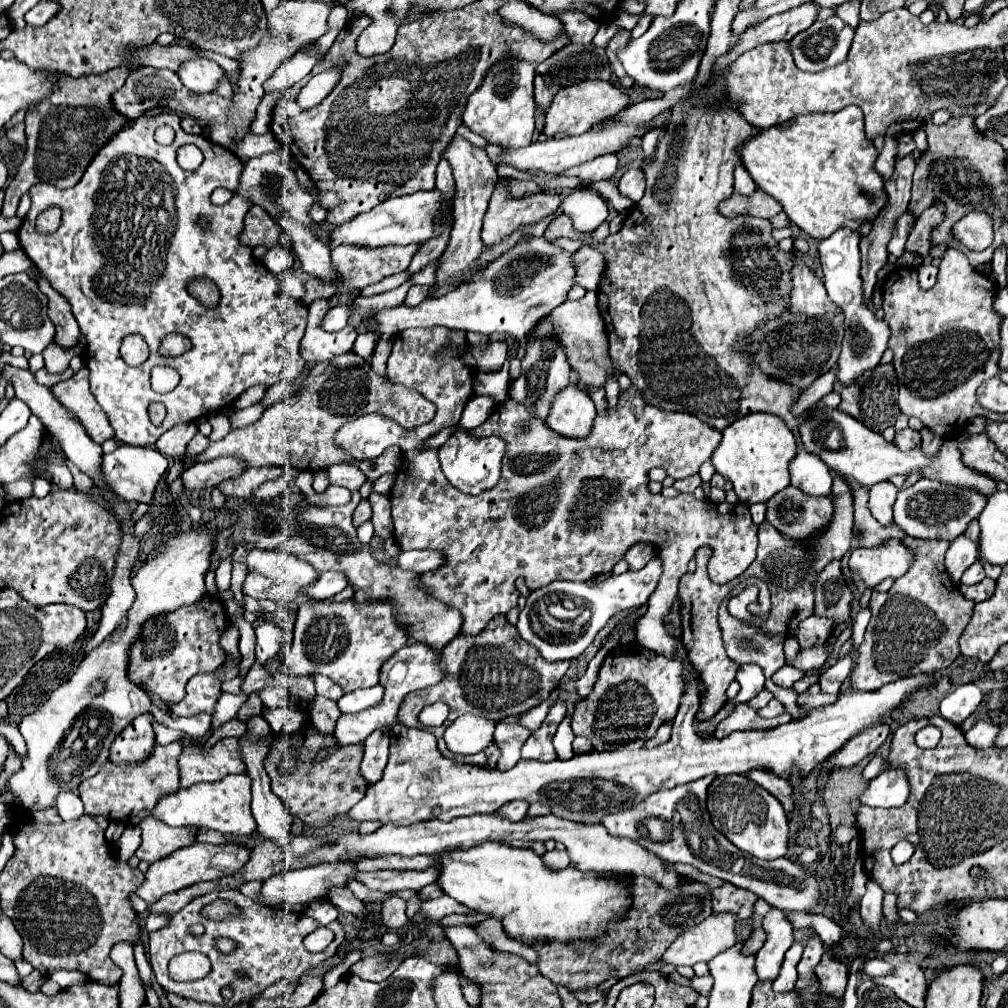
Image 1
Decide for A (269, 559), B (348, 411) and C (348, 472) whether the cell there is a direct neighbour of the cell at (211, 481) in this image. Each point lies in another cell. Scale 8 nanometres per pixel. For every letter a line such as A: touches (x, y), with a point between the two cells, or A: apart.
A: apart
B: touches (221, 456)
C: apart

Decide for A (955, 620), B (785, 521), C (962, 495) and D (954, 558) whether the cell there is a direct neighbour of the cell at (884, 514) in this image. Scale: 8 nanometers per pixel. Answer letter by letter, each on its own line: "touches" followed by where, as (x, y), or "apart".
A: touches (872, 514)
B: apart
C: touches (893, 505)
D: apart

